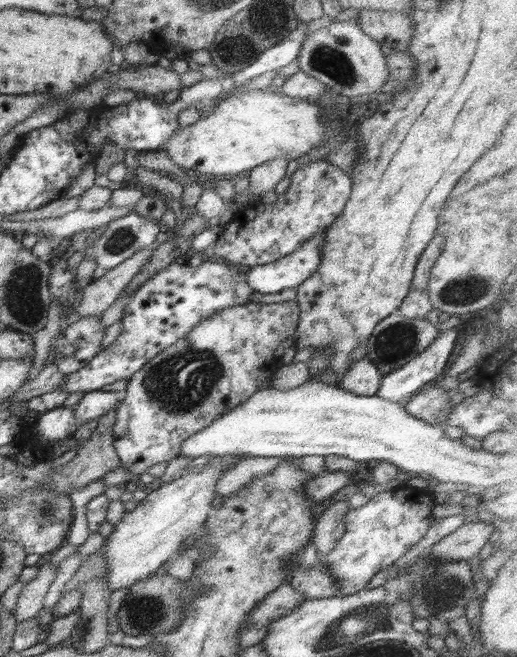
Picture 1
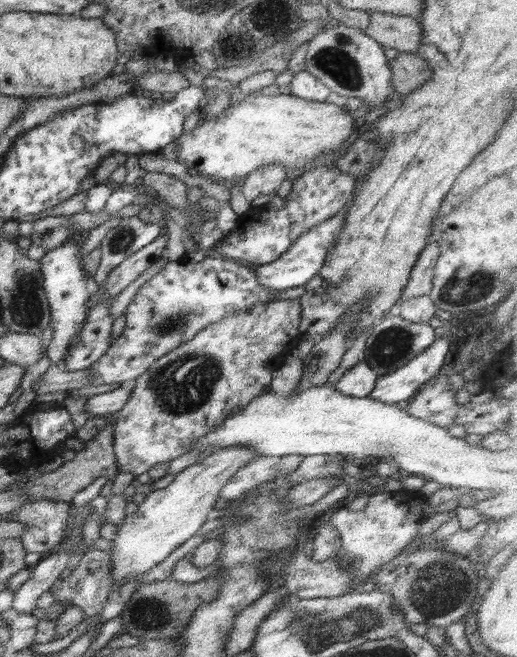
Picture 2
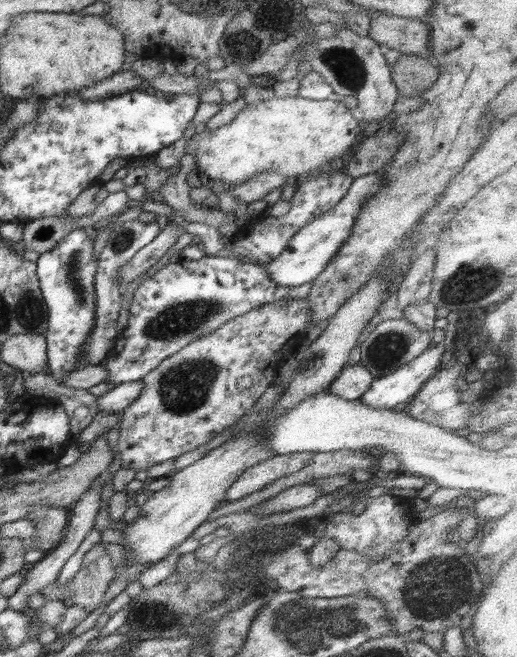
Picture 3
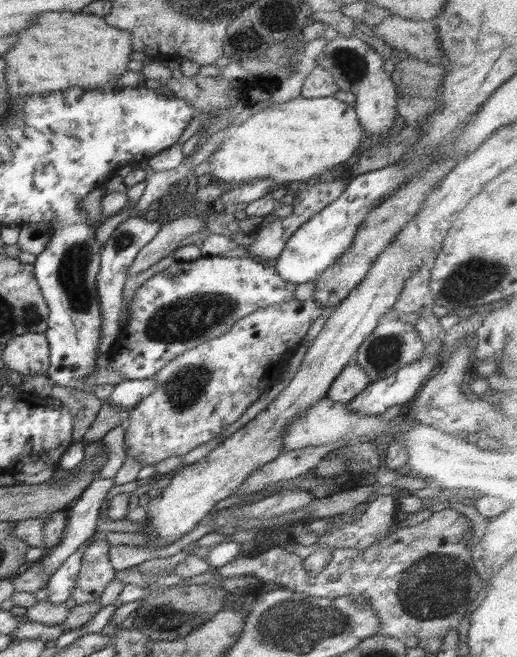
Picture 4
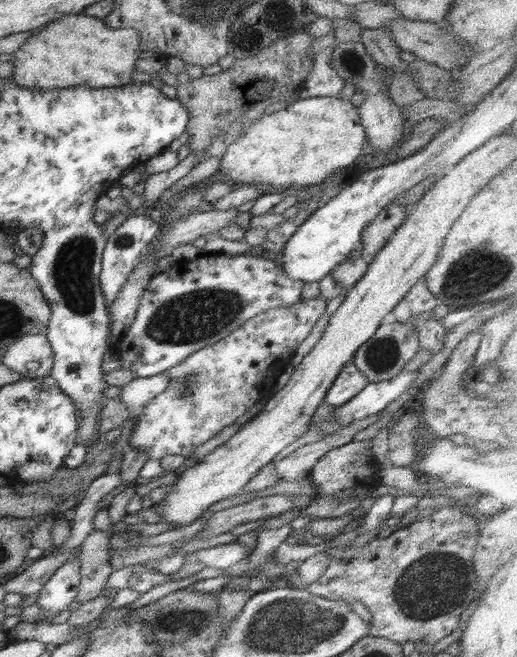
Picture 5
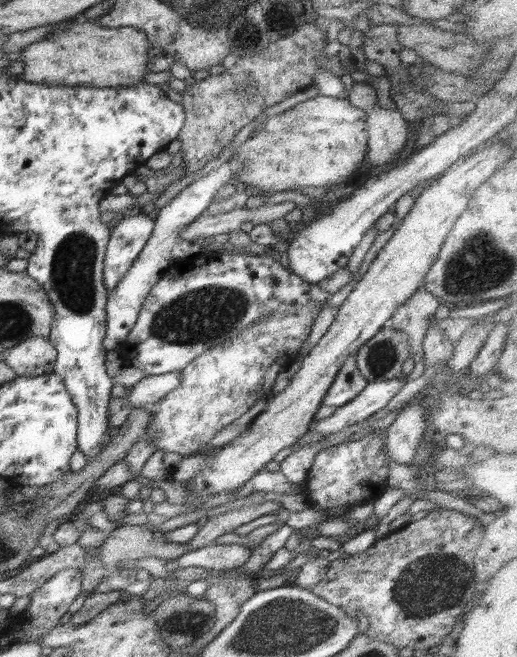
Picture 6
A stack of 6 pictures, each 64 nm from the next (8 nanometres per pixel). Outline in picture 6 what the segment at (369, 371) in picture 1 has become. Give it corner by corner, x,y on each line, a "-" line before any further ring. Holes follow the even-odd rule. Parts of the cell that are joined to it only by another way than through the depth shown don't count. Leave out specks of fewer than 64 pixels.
358,351
340,367
332,386
328,388
322,400
322,405
336,406
336,408
344,406
368,385
368,380
360,374
356,366
356,355

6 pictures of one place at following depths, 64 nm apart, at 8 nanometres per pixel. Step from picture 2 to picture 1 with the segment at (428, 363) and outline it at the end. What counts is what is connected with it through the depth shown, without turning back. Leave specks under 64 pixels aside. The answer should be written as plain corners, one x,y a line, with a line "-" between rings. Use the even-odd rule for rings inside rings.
456,328
439,332
424,352
417,354
404,366
383,375
376,395
392,401
413,397
424,386
433,384
444,375
444,368
454,352
458,331

